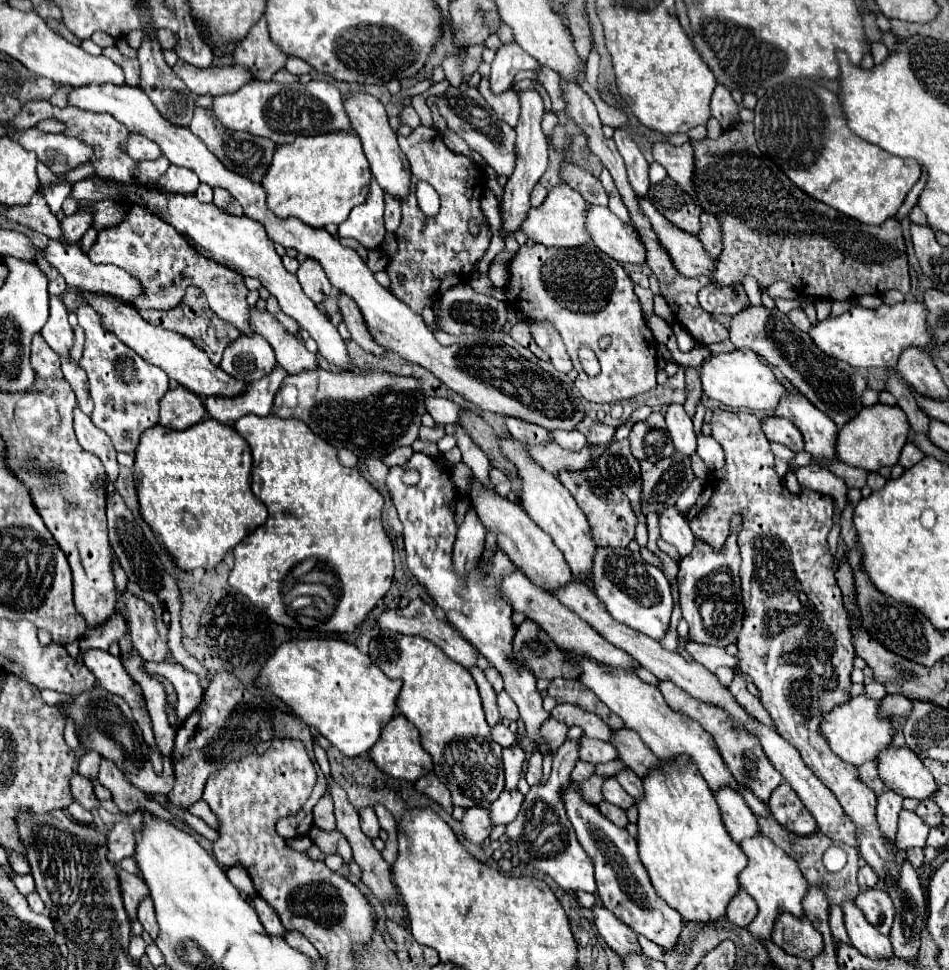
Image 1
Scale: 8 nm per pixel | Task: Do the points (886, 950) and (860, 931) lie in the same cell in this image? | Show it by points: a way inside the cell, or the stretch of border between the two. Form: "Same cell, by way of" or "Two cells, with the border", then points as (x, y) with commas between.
Same cell, by way of (873, 943)

